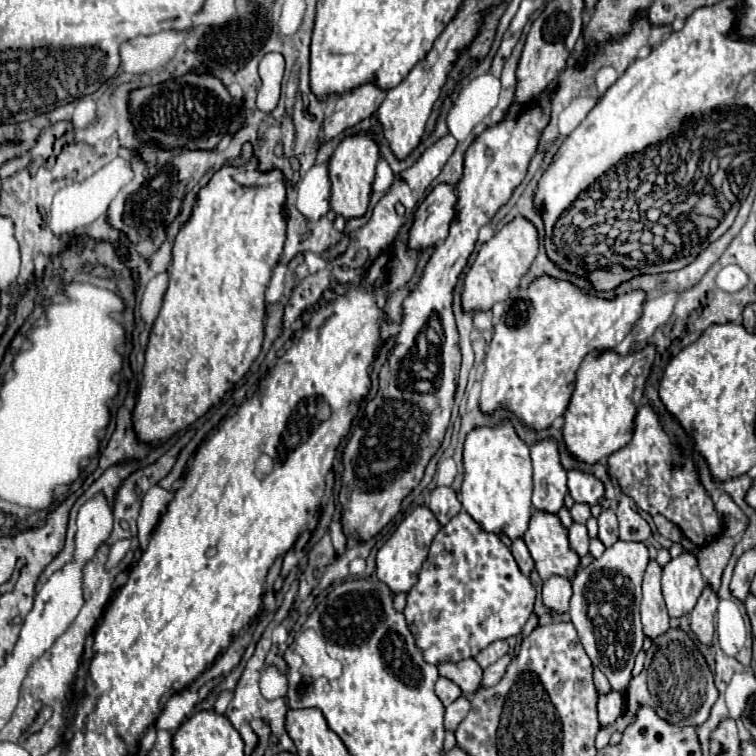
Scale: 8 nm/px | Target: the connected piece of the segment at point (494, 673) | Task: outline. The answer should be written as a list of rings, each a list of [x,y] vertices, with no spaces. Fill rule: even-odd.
[[[505,655],[503,659],[499,659],[497,663],[489,665],[487,669],[483,669],[483,679],[481,679],[481,687],[493,687],[495,683],[499,683],[499,679],[503,677],[503,671],[507,669],[507,663],[511,661],[509,655]]]

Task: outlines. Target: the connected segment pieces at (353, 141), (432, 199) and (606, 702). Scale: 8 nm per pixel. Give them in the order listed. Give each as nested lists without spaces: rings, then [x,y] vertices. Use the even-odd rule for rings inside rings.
[[[371,131],[349,135],[339,143],[339,147],[335,149],[335,153],[329,161],[329,177],[331,177],[331,183],[333,183],[329,207],[337,215],[351,219],[351,217],[361,217],[367,211],[377,161],[379,161],[379,147],[377,147]]]
[[[439,183],[431,195],[423,201],[415,215],[415,223],[409,231],[409,247],[425,251],[431,245],[443,241],[449,233],[449,225],[455,219],[457,189],[449,183]]]
[[[611,691],[607,695],[599,693],[599,721],[601,727],[609,727],[615,723],[615,719],[621,715],[623,703],[621,703],[621,695],[617,691]]]

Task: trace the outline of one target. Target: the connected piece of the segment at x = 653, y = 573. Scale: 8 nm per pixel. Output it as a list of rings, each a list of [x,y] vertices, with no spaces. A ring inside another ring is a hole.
[[[649,561],[643,575],[643,603],[641,603],[643,631],[647,637],[655,639],[669,627],[667,607],[661,595],[661,567],[657,561]]]

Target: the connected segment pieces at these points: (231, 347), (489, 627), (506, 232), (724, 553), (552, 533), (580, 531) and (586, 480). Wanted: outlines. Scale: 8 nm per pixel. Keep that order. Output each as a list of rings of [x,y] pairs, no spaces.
[[[251,143],[243,145],[239,161],[225,163],[213,173],[209,183],[199,189],[191,217],[175,237],[169,289],[149,335],[143,381],[133,411],[135,431],[139,431],[139,439],[145,443],[165,441],[205,415],[207,409],[219,403],[225,391],[249,371],[261,351],[265,335],[265,291],[285,245],[287,221],[283,207],[287,201],[287,181],[279,169],[259,169]]]
[[[461,511],[459,515],[451,517],[447,525],[435,535],[429,557],[423,563],[419,573],[419,581],[407,593],[405,605],[405,619],[415,637],[417,647],[423,649],[427,663],[439,665],[445,661],[459,661],[467,657],[475,657],[483,647],[491,645],[493,641],[517,637],[521,639],[523,625],[527,623],[529,615],[533,613],[537,591],[527,575],[521,573],[511,549],[495,535],[481,529],[477,521]]]
[[[517,215],[513,221],[503,225],[487,243],[483,243],[475,263],[471,265],[465,277],[465,287],[461,295],[463,309],[487,311],[497,301],[505,301],[509,293],[519,287],[519,281],[529,271],[533,259],[537,257],[537,251],[539,251],[539,233],[529,219]]]
[[[723,535],[697,551],[699,569],[705,577],[705,581],[711,583],[711,587],[715,587],[715,589],[721,583],[721,573],[723,573],[729,557],[733,553],[733,547],[735,547],[735,539]]]
[[[535,509],[523,539],[543,581],[551,575],[563,575],[571,579],[579,569],[581,557],[569,547],[567,527],[563,527],[557,513]]]
[[[573,523],[569,527],[571,531],[571,547],[575,547],[577,551],[589,551],[589,535],[587,535],[587,527],[583,523]]]
[[[571,469],[569,471],[567,487],[569,487],[571,497],[577,503],[589,503],[589,505],[593,505],[605,493],[605,487],[603,487],[601,479],[597,479],[591,473],[585,473],[581,469]]]

